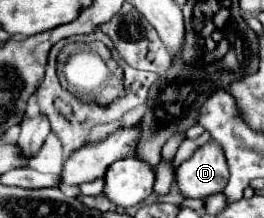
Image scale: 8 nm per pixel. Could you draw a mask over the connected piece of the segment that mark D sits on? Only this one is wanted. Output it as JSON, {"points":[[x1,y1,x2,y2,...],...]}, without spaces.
{"points":[[207,142,175,170,175,184,183,198,207,198,225,188,229,166,217,142]]}

